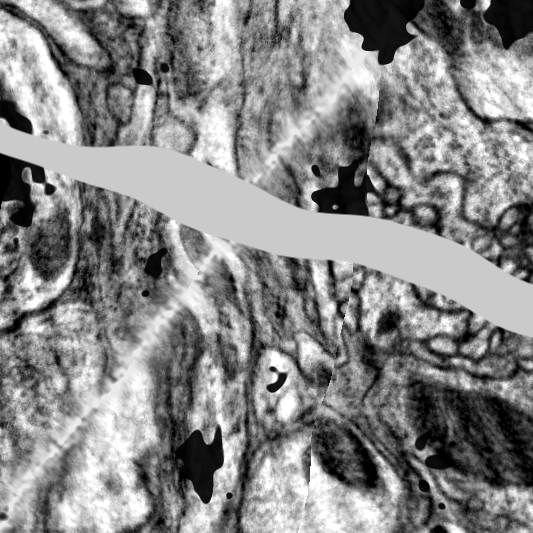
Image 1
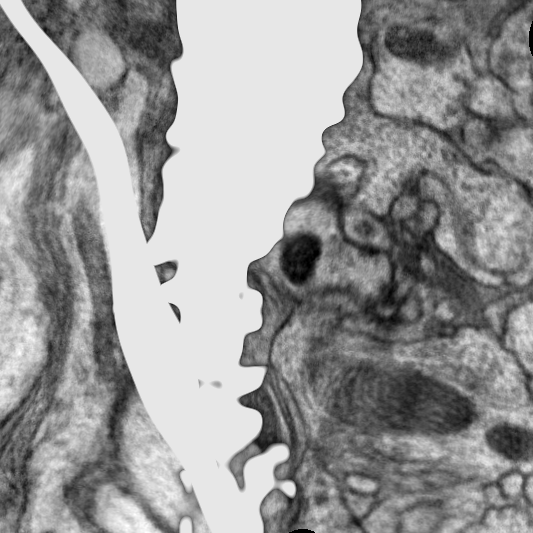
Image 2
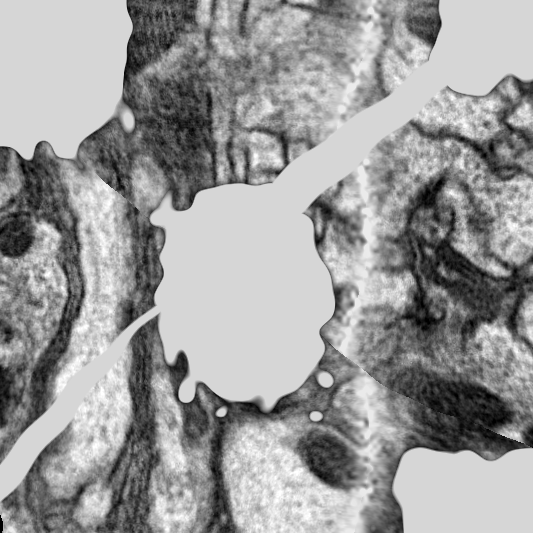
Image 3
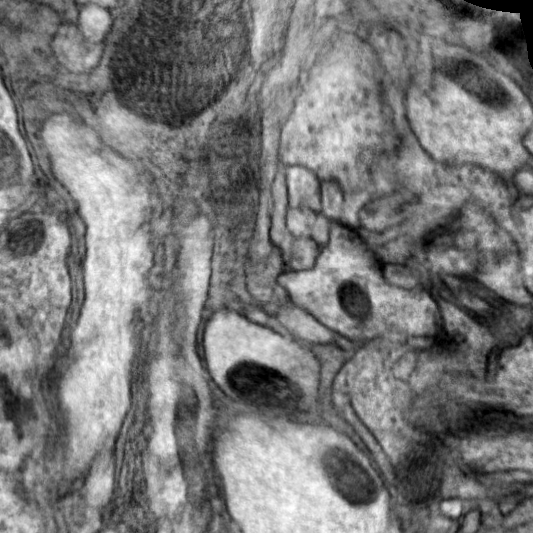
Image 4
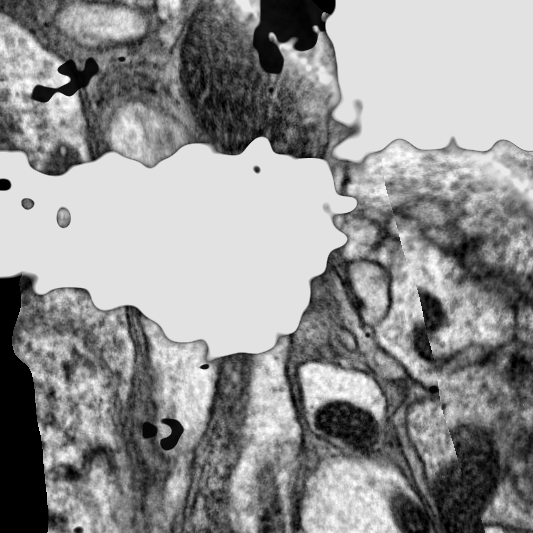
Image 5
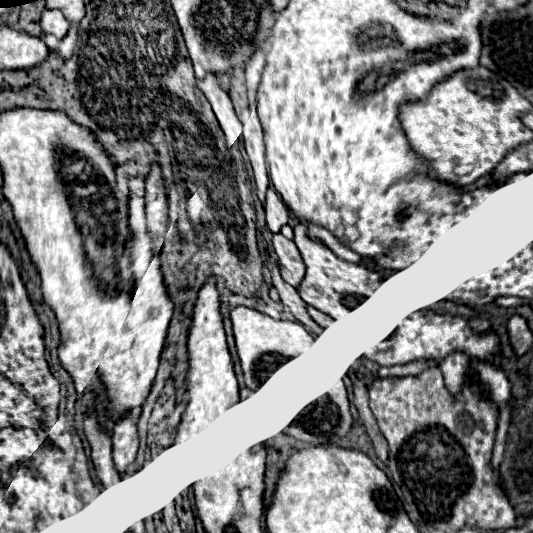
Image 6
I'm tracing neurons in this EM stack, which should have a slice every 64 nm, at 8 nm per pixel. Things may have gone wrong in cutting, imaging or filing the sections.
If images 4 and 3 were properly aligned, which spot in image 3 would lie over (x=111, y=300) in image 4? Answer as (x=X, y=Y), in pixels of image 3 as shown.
(x=108, y=300)

